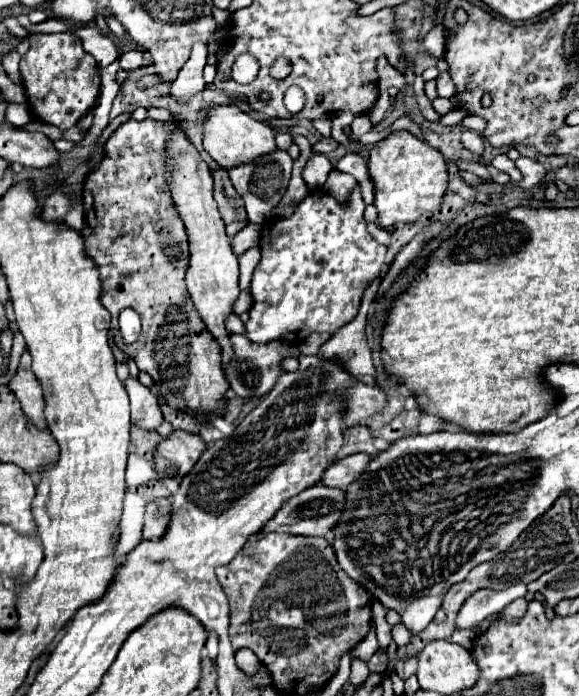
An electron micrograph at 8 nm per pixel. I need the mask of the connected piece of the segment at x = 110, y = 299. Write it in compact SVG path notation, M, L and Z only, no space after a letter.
M134 120L120 124L104 146L104 158L100 166L86 176L84 182L84 208L86 224L94 230L94 236L86 238L86 252L100 266L102 274L102 304L112 314L112 330L118 330L118 314L122 308L134 308L142 318L142 332L134 344L124 344L120 336L114 336L114 344L128 354L142 372L148 372L156 390L172 408L188 406L194 416L210 416L224 412L224 392L230 388L224 370L220 366L220 346L206 332L184 284L184 274L190 260L186 230L182 218L170 200L170 168L166 164L166 140L174 132L184 132L180 122L158 120Z

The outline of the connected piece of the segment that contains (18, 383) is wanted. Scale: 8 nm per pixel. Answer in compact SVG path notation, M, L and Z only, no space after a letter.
M24 352L22 354L22 364L18 374L10 380L10 390L14 390L24 416L38 428L46 430L46 422L44 422L44 408L46 408L46 400L42 398L42 384L38 384L34 372L30 370L30 354Z

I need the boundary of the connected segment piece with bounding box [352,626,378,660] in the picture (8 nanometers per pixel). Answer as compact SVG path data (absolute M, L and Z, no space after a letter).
M374 626L370 628L370 632L368 632L368 636L354 648L354 652L352 652L352 656L356 656L356 658L362 658L362 660L370 660L370 656L374 654L378 650L378 642L376 642L376 632L374 632Z

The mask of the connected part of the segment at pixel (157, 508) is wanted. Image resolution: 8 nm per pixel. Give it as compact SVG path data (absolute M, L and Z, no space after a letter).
M156 498L146 506L144 514L144 538L158 538L164 534L168 526L168 514L170 514L170 502L168 498Z

